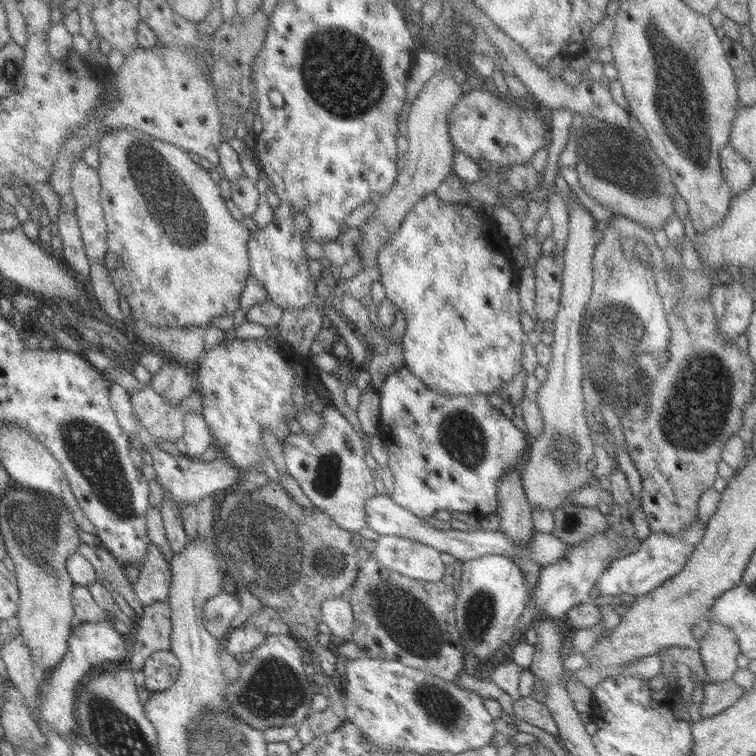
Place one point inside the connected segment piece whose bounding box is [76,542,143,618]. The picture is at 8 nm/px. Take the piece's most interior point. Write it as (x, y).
(105, 567)

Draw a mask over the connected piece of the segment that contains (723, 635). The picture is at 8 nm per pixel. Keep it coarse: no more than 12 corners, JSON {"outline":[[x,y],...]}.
{"outline":[[711,624],[698,641],[707,682],[731,679],[739,654],[725,625]]}

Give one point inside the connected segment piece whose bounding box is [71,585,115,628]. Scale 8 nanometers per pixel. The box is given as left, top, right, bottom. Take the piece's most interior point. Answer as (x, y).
(84, 609)

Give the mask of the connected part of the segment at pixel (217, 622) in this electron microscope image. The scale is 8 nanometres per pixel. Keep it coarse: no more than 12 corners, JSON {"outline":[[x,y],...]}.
{"outline":[[219,592],[201,608],[203,629],[223,641],[239,610]]}

